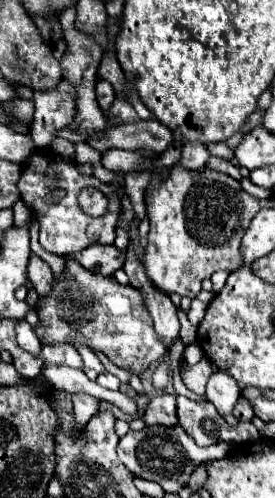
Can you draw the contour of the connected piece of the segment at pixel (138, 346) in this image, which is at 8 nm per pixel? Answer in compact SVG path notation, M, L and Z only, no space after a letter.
M67 258L63 278L55 278L53 292L37 302L39 328L35 330L43 344L77 342L91 350L101 350L117 366L141 374L149 364L165 358L169 346L153 330L149 310L145 310L141 294L133 286L119 284L113 276L101 276L85 270Z

